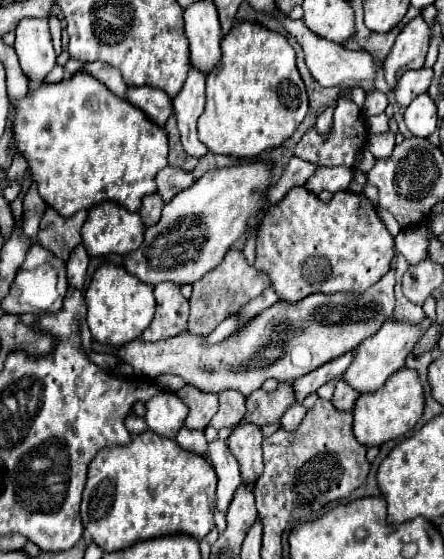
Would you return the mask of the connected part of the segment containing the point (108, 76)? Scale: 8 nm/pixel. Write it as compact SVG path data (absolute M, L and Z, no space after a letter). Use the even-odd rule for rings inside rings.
M93 61L93 63L87 63L81 73L87 73L87 75L95 75L95 79L101 79L101 83L115 95L119 97L125 97L125 81L123 77L119 75L119 71L115 71L115 67L107 65L107 63L101 63L101 61Z

